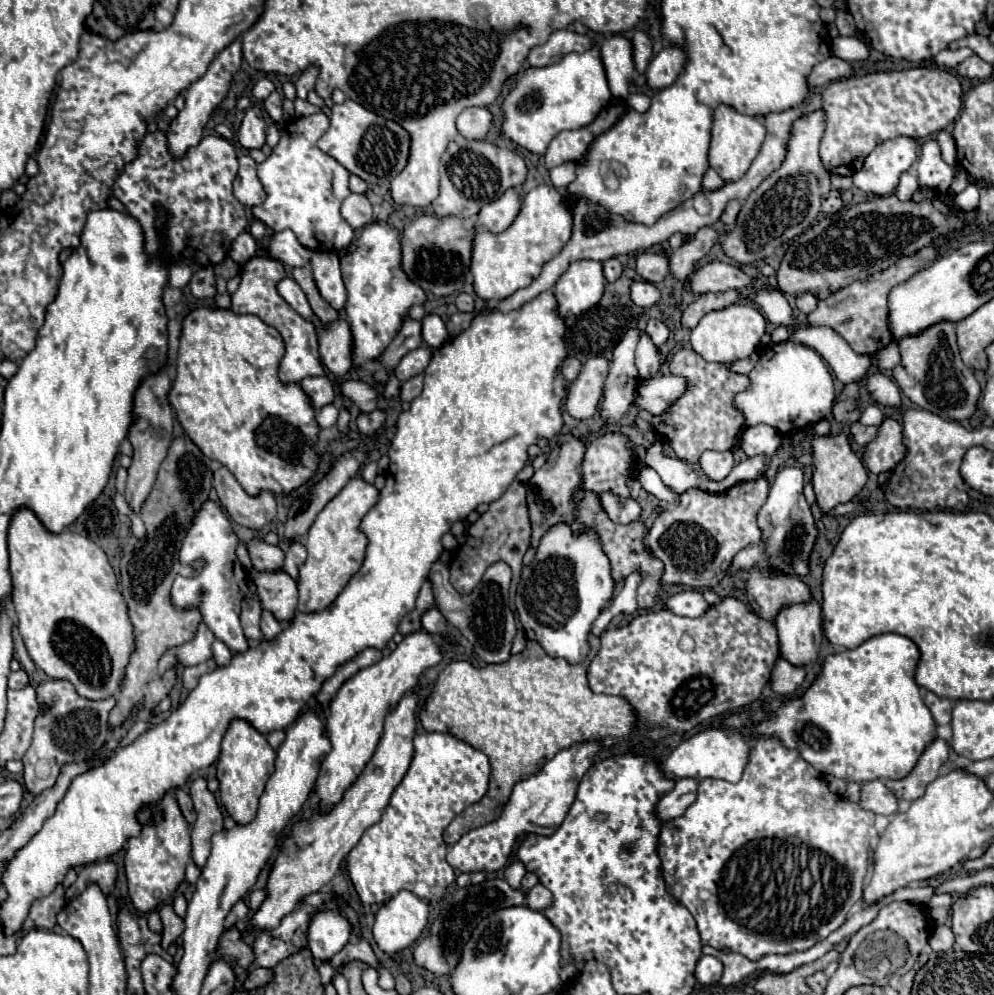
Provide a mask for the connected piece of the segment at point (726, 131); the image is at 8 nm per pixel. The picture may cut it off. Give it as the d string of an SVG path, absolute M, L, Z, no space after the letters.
M719 104L713 116L713 136L709 148L709 166L727 182L739 180L755 160L765 138L765 126L759 118L737 112L727 104Z

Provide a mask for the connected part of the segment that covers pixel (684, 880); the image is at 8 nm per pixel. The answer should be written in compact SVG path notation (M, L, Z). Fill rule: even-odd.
M749 738L751 744L751 758L745 766L745 772L737 784L727 780L707 778L699 782L697 800L685 810L683 816L673 818L663 824L659 834L659 858L661 858L661 872L671 896L675 896L695 918L701 942L709 944L717 950L729 948L731 952L739 952L749 960L757 960L765 954L791 954L811 948L813 944L825 940L833 930L837 930L851 906L861 900L863 882L869 872L869 856L871 856L871 838L877 836L875 830L875 814L863 810L859 804L833 794L827 788L827 782L821 772L817 772L809 762L805 762L795 750L783 748L781 742L773 738Z

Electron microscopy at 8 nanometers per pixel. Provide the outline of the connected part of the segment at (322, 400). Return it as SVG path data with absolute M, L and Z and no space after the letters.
M317 376L317 378L305 378L301 382L303 392L309 396L309 402L313 408L323 408L327 404L333 402L335 392L333 392L333 384L329 378L325 376Z

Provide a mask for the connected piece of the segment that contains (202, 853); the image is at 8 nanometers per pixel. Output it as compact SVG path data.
M198 776L191 780L189 795L193 801L197 819L193 824L193 862L203 868L211 854L211 838L215 832L223 830L223 816L217 806L215 796L207 790L207 781Z

